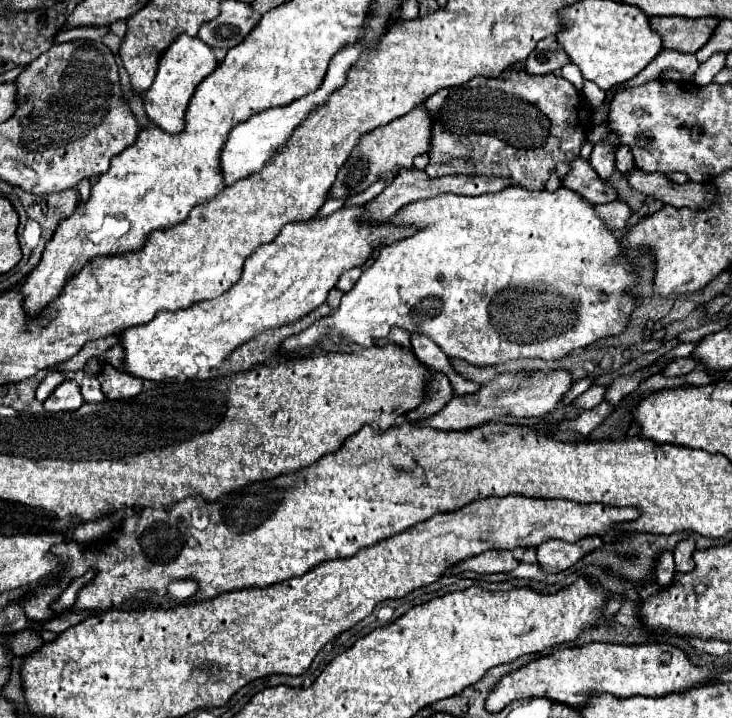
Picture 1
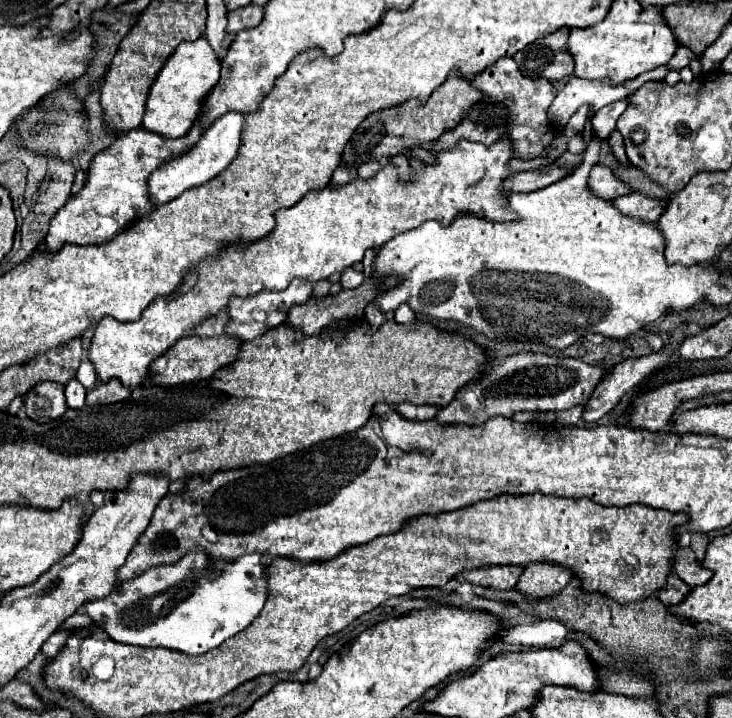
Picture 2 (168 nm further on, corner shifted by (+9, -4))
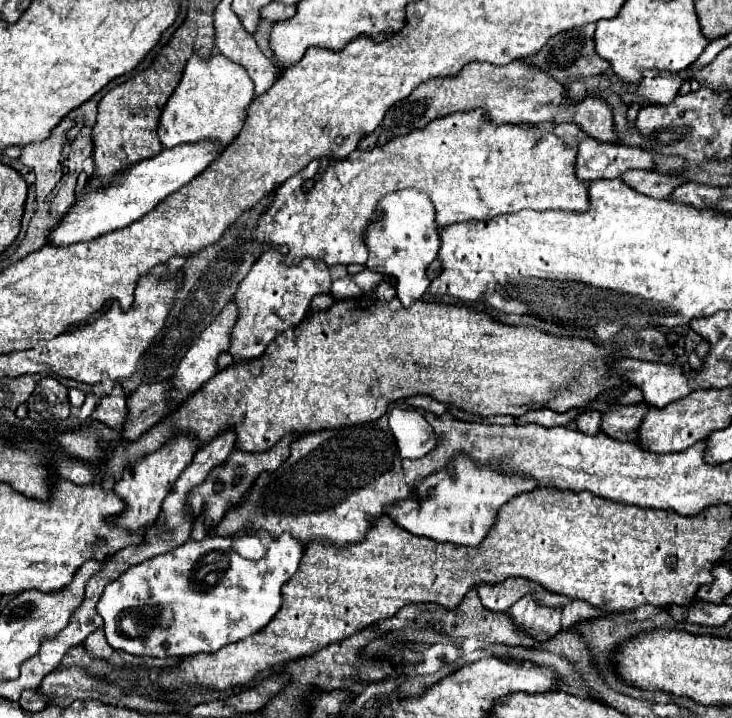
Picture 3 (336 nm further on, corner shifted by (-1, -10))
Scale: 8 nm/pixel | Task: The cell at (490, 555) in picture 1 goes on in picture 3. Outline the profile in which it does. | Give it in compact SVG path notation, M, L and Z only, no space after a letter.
M506 578L504 582L498 584L480 584L476 590L482 604L494 612L508 610L516 600L520 600L524 594L530 592L538 602L548 606L564 606L570 602L570 598L562 594L552 594L546 588L542 588L538 582L530 582L528 578Z

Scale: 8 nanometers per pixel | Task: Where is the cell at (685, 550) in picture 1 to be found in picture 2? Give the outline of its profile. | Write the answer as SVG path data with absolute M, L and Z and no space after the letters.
M678 548L674 560L674 572L688 584L688 586L702 586L712 578L712 572L692 560L690 548Z

